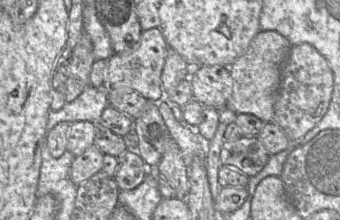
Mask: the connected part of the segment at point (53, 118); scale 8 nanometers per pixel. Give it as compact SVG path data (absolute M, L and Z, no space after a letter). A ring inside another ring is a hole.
M89 84L72 102L66 102L60 110L50 110L47 132L60 122L90 121L94 124L100 123L102 122L102 113L108 105L107 93L102 88L96 88Z

